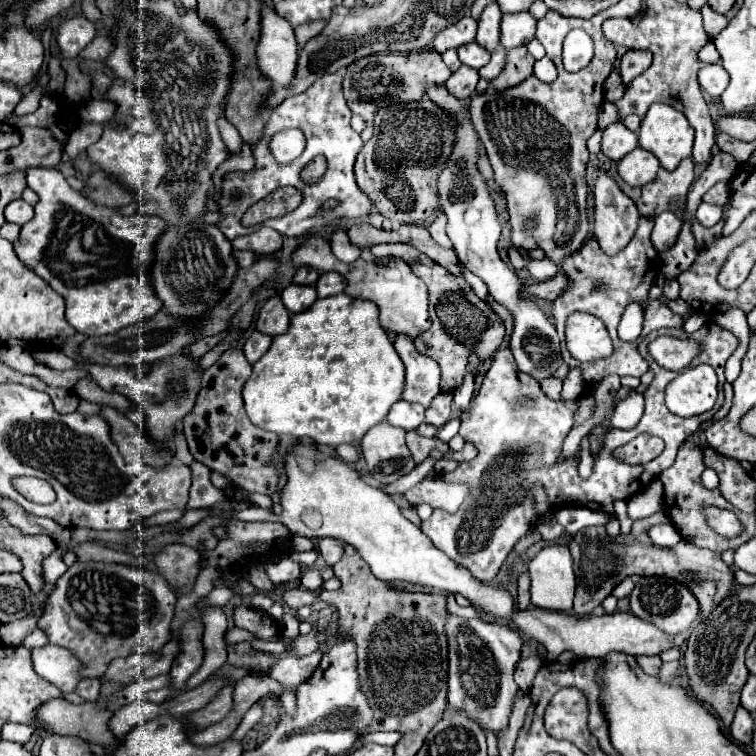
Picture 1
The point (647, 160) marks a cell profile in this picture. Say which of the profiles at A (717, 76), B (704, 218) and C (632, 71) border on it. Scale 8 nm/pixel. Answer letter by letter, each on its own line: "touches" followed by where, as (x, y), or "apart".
A: apart
B: apart
C: apart

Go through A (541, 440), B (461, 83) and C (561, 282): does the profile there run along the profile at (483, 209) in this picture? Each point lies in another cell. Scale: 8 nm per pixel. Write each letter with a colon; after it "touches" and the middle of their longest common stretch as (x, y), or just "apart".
A: touches (519, 368)
B: touches (450, 93)
C: touches (528, 295)

